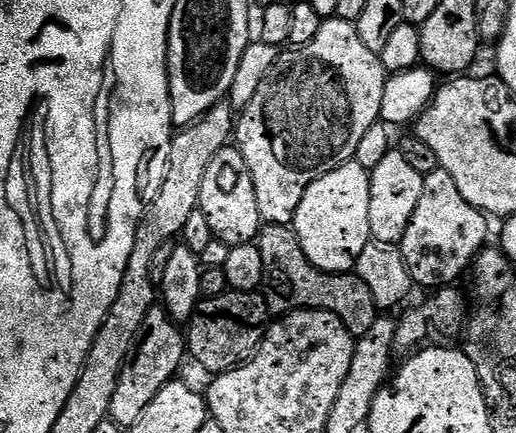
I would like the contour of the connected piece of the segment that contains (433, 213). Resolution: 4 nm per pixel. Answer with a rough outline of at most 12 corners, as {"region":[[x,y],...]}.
{"region":[[451,173],[425,176],[399,244],[414,284],[456,284],[490,242]]}

